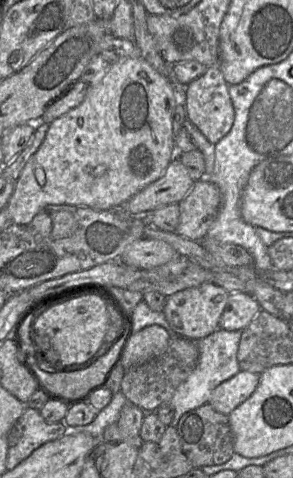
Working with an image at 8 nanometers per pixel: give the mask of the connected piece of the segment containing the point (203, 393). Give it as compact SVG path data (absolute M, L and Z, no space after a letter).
M219 328L208 337L192 340L199 351L199 362L194 371L177 387L169 401L174 411L170 426L176 428L183 414L207 404L212 391L240 371L237 353L242 331L226 331Z

